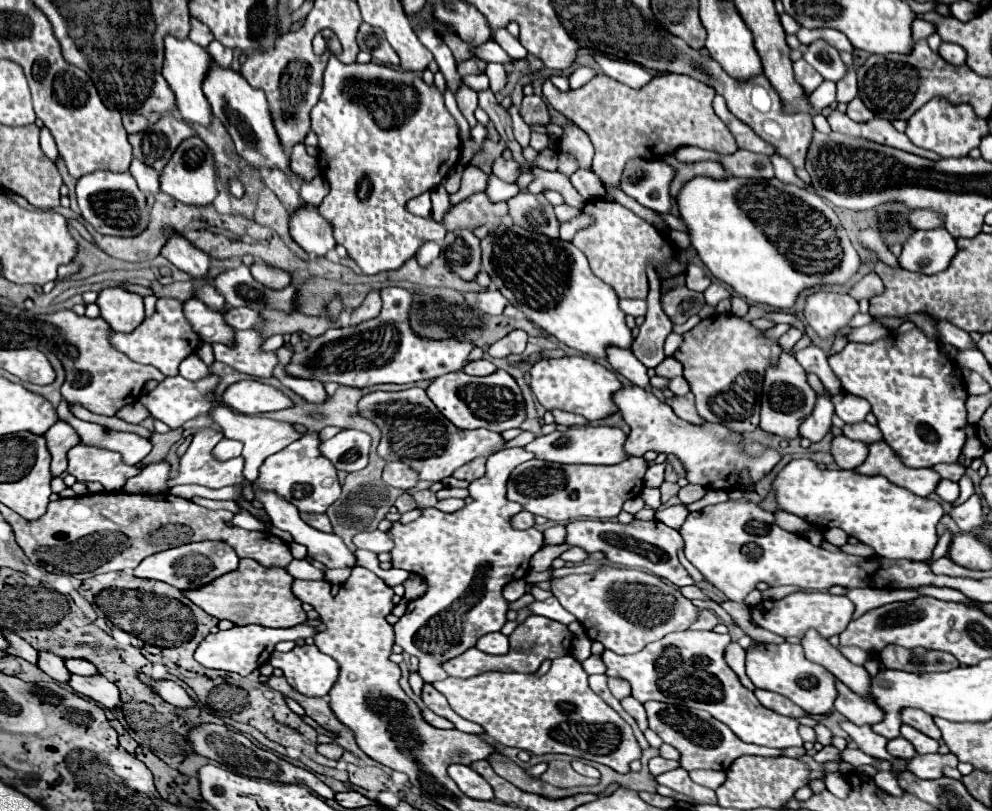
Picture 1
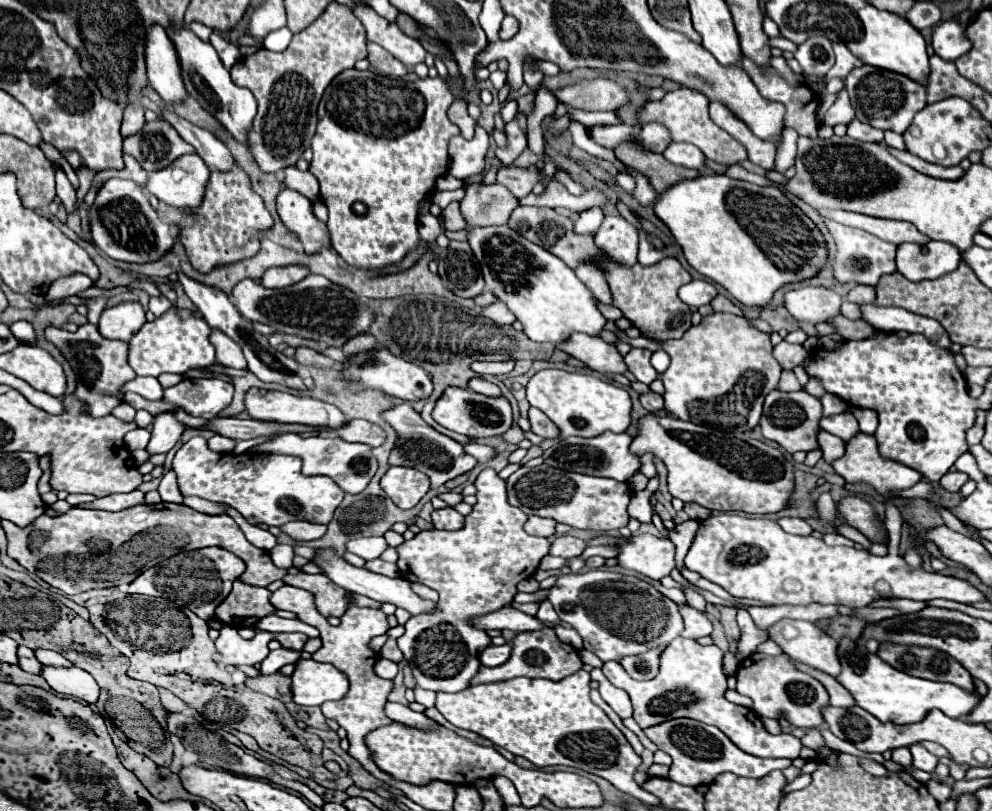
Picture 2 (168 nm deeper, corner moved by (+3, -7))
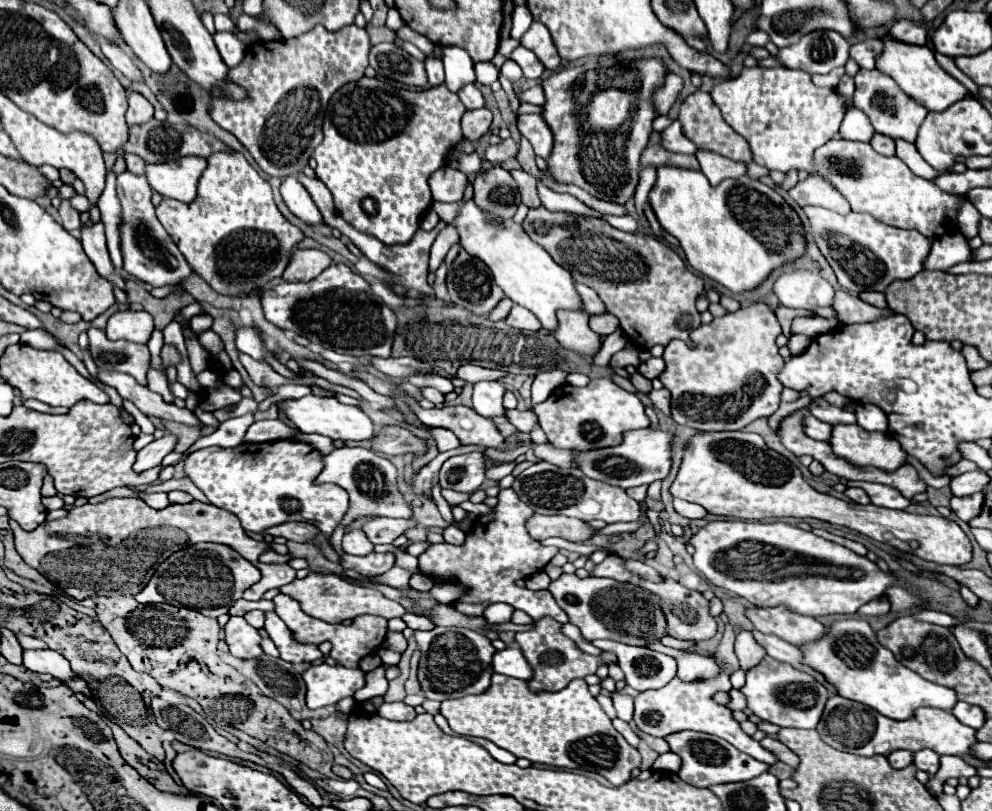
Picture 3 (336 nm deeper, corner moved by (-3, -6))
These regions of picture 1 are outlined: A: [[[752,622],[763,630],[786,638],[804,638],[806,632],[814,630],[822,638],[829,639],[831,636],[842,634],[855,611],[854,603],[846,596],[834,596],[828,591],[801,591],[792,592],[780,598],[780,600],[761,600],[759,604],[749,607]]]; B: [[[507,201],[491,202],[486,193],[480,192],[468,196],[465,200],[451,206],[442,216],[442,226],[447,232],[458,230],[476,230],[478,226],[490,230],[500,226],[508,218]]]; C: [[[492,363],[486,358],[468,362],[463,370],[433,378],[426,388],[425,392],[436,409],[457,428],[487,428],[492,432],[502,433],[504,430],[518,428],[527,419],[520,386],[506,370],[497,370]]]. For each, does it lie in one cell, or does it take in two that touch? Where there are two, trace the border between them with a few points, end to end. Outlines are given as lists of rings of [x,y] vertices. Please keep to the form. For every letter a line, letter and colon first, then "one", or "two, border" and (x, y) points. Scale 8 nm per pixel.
A: one
B: one
C: two, border (462, 370), (472, 375), (486, 375), (496, 371)

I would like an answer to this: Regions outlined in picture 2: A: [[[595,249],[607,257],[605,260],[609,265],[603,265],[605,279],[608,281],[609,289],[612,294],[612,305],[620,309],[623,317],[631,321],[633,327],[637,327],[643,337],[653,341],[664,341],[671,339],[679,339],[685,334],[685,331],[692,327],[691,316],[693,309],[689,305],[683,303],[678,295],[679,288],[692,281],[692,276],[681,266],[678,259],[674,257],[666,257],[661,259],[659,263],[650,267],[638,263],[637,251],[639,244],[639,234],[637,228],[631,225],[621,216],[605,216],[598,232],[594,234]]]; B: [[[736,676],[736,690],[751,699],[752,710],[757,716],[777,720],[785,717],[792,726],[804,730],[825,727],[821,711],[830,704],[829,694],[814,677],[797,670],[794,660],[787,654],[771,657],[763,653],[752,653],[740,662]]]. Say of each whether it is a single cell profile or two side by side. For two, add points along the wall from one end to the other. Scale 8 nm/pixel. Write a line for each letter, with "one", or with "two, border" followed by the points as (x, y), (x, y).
A: two, border (609, 260), (612, 259), (616, 263), (624, 265), (637, 263)
B: one

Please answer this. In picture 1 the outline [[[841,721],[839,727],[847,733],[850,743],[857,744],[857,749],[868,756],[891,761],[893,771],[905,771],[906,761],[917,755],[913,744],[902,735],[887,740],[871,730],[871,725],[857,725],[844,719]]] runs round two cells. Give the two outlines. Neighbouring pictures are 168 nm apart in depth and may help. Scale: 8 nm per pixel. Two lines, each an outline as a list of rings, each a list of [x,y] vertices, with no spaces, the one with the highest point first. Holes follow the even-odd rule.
[[[844,719],[841,721],[842,724],[839,722],[840,729],[847,733],[850,743],[858,745],[858,750],[868,754],[868,756],[873,756],[873,758],[891,761],[893,771],[905,771],[906,761],[890,755],[886,750],[887,738],[871,730],[871,725],[857,725]]]
[[[902,735],[888,740],[886,750],[890,755],[895,756],[895,758],[902,758],[902,760],[905,761],[917,755],[913,744],[911,744],[909,740],[906,740],[906,738],[903,738]]]

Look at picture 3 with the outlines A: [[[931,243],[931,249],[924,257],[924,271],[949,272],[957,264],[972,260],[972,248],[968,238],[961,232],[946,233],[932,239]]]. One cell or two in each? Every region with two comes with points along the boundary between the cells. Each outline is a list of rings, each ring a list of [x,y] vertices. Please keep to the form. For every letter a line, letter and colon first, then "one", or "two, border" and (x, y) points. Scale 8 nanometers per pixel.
A: one

